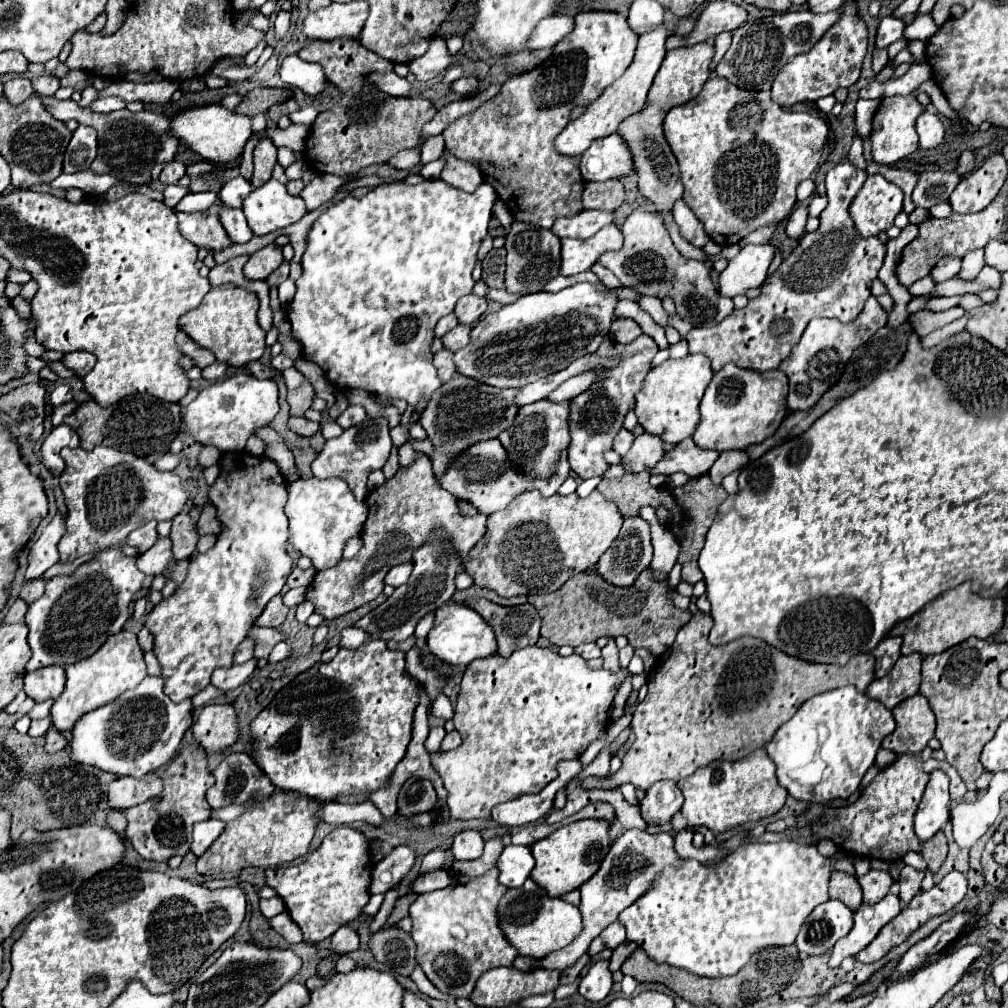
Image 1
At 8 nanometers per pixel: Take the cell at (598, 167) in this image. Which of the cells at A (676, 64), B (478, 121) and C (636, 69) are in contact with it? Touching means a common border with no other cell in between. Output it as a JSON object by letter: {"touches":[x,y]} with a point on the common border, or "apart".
{"A":{"touches":[629,148]},"B":{"touches":[580,171]},"C":{"touches":[594,140]}}

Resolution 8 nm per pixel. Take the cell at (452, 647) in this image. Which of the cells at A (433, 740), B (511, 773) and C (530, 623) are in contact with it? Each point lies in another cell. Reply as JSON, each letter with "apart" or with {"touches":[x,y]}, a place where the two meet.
{"A":"apart","B":{"touches":[480,658]},"C":{"touches":[486,623]}}

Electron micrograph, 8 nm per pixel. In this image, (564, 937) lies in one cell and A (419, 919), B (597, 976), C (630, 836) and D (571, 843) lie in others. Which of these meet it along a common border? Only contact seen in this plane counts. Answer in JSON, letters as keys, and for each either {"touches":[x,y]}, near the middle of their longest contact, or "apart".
{"A":{"touches":[500,926]},"B":"apart","C":{"touches":[571,941]},"D":{"touches":[543,889]}}

